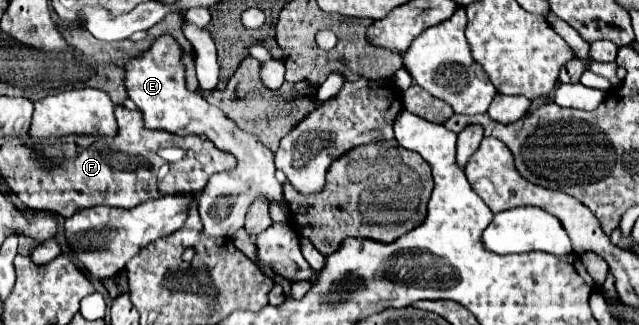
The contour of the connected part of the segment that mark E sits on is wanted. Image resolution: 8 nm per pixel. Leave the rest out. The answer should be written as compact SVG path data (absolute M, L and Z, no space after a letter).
M159 37L153 47L141 57L127 63L127 93L129 99L139 107L149 129L165 129L177 135L205 135L219 149L231 151L237 157L237 167L227 173L217 173L209 179L207 187L199 195L199 217L203 221L203 235L231 237L243 227L245 213L253 199L267 197L271 203L271 217L275 223L283 223L281 197L283 187L275 179L273 153L251 133L231 123L221 109L209 105L197 93L185 89L185 69L181 63L181 49L173 37Z

